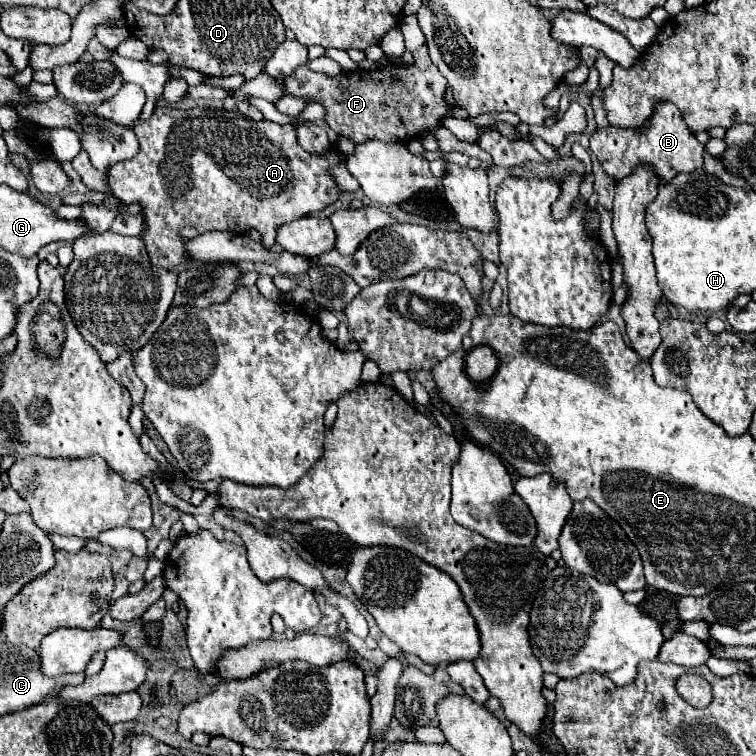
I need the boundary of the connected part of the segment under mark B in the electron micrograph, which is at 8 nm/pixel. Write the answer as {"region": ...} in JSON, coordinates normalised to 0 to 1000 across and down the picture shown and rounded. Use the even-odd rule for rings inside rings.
{"region":[[[876,136],[854,168],[817,169],[806,165],[790,171],[780,184],[780,200],[791,208],[796,224],[812,237],[831,234],[844,218],[854,218],[876,239],[886,239],[897,229],[915,229],[926,224],[931,208],[931,192],[923,189],[902,163],[902,149],[892,136]]]}

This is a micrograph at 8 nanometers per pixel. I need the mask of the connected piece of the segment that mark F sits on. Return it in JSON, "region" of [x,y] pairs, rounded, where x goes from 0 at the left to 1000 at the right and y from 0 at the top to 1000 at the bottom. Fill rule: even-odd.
{"region":[[[548,20],[534,22],[529,38],[534,44],[537,62],[548,73],[548,83],[529,89],[529,102],[524,102],[524,115],[516,115],[516,110],[505,104],[505,91],[495,91],[495,94],[471,91],[463,97],[434,102],[429,97],[413,94],[407,83],[402,83],[392,89],[384,102],[373,104],[376,123],[423,136],[431,144],[431,155],[429,155],[431,165],[444,176],[458,179],[468,189],[479,189],[484,184],[540,189],[566,173],[579,171],[587,157],[598,155],[595,139],[587,131],[590,104],[585,102],[585,97],[579,94],[579,89],[571,83],[566,73],[563,49],[556,41],[553,25]],[[519,118],[526,118],[529,123],[513,123]]]}

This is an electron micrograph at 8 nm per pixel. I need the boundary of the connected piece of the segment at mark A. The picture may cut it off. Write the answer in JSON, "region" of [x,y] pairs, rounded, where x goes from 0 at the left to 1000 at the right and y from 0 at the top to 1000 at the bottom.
{"region":[[[206,142],[201,155],[177,168],[185,200],[169,213],[156,213],[143,224],[143,247],[167,271],[183,269],[188,274],[188,290],[193,303],[188,319],[198,337],[201,351],[228,356],[241,348],[251,348],[254,340],[246,329],[246,319],[272,306],[304,306],[328,308],[339,303],[344,308],[347,327],[362,327],[362,306],[368,295],[389,292],[399,284],[426,279],[450,261],[450,250],[439,237],[437,221],[455,213],[439,192],[429,202],[407,202],[392,189],[392,168],[368,165],[347,157],[336,160],[315,147],[257,142],[257,144],[225,144]]]}

